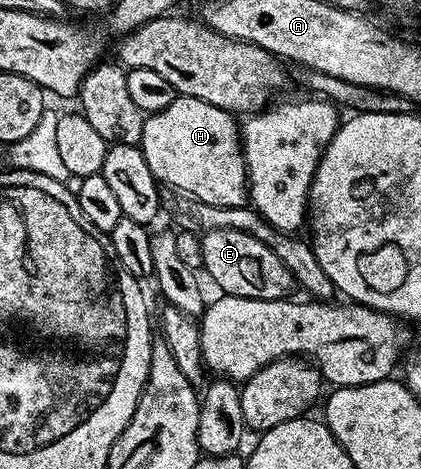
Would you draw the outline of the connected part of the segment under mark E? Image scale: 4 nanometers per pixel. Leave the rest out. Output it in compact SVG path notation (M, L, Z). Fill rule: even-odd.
M222 228L207 231L200 238L202 244L202 270L212 277L220 294L242 296L243 298L257 298L258 300L278 300L287 298L293 292L294 279L292 273L274 256L274 252L262 240L250 236L241 230Z

